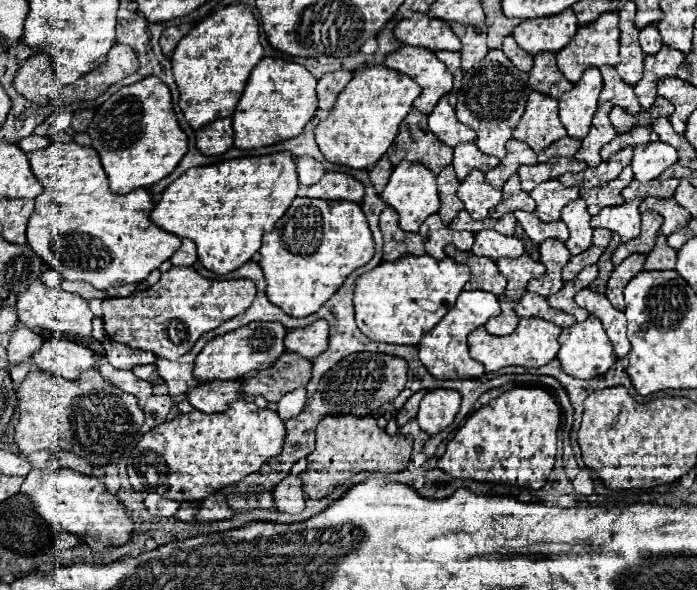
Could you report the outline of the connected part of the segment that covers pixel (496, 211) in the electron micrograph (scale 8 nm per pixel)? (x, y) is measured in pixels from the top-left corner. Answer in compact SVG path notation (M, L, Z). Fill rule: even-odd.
M513 174L505 186L503 186L503 200L491 208L489 216L491 218L501 218L507 212L515 212L515 210L525 210L525 212L535 212L535 202L533 198L521 190L519 186L519 174Z

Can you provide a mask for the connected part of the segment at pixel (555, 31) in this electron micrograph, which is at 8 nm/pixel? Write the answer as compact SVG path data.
M569 8L557 16L523 20L515 30L515 42L531 56L539 52L559 52L577 32L575 12Z

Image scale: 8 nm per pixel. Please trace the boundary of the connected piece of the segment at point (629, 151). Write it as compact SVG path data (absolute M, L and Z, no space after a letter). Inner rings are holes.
M629 146L629 148L623 148L621 152L617 152L615 156L611 156L609 160L601 162L597 168L587 168L581 174L563 174L563 176L559 176L559 182L563 186L579 186L579 188L581 186L585 186L585 188L603 186L603 184L615 180L621 174L621 170L625 166L629 166L631 158L633 158L633 148Z

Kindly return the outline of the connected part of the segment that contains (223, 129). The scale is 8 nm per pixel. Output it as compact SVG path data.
M219 118L197 130L197 148L205 156L225 154L233 146L231 118Z

